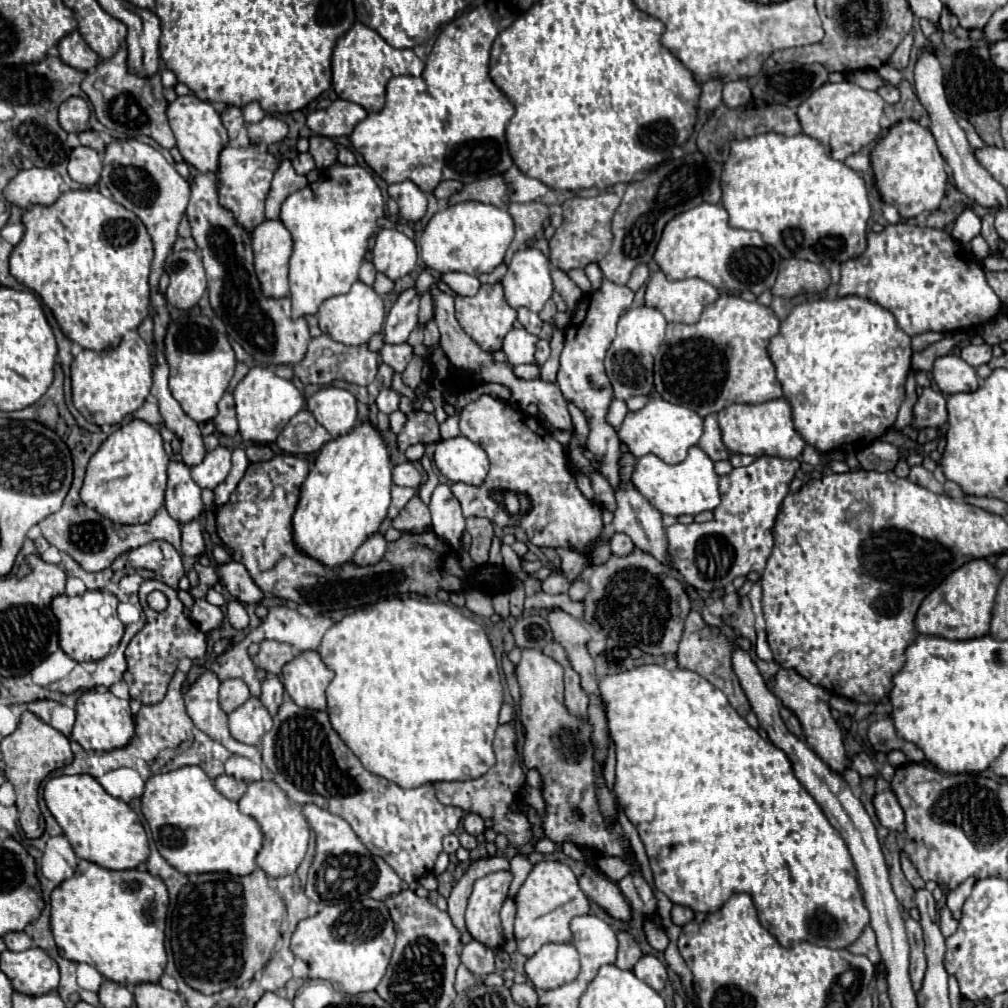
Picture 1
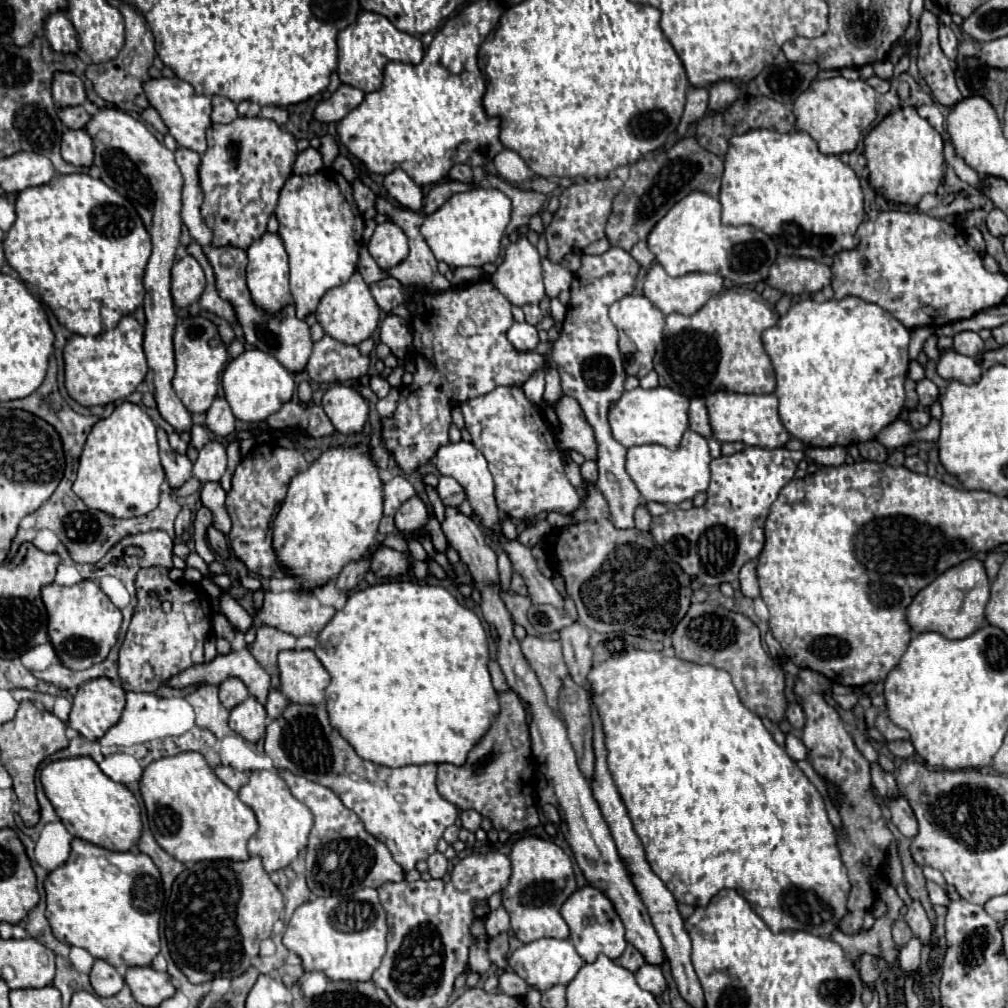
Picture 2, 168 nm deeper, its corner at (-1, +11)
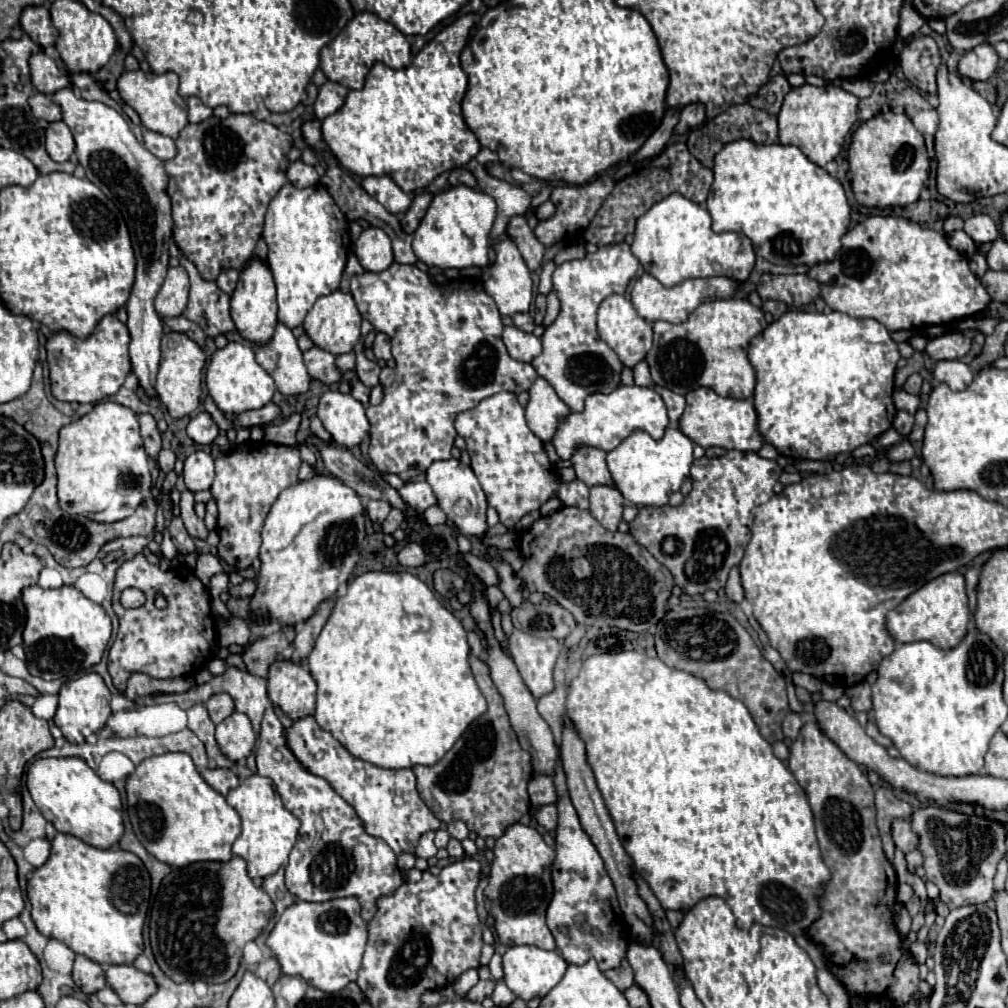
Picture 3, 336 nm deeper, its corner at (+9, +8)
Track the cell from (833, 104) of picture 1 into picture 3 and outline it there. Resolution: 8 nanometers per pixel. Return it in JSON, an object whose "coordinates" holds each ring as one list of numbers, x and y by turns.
{"coordinates":[[803,84,799,88,791,88,777,116,779,142,797,144,797,148,801,148,801,152,805,152,805,156,813,160,813,164,825,168,825,164,831,162,839,154,847,132,855,124,857,104,859,104,859,98,845,92,839,86,817,88,817,86]]}

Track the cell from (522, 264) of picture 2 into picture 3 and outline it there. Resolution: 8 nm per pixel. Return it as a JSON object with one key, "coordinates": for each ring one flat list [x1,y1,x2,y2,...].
{"coordinates":[[501,238,493,246,495,262,489,266,485,292,495,300,503,316,529,312,533,300,533,282,517,246,509,238]]}

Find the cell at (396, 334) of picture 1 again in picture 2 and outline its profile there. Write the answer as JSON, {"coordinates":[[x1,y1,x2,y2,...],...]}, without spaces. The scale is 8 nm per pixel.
{"coordinates":[[387,315,381,321,381,343,389,345,395,357,405,357,413,343,411,325,397,315]]}

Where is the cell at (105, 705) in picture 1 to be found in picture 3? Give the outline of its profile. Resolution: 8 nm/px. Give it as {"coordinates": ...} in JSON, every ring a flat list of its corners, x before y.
{"coordinates":[[91,672,81,678,69,680,59,690,59,706,57,706,53,722,61,728,63,736,69,742,85,742,87,736,99,732,107,724,107,720,111,716,109,700,111,700,111,692,99,674]]}

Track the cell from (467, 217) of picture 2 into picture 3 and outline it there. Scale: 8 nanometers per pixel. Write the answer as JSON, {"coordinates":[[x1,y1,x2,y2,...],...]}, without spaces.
{"coordinates":[[465,184,453,186,433,196,419,228,413,234,413,252,427,266,437,268,467,268,487,266,489,262,489,232,495,220,495,200]]}

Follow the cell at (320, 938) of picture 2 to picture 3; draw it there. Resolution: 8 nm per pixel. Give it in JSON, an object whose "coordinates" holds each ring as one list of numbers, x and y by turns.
{"coordinates":[[337,898,323,904,299,900,281,914,267,938,267,946,277,958,283,974,299,974,307,984,323,992,337,992,357,980,365,942,367,922,361,918,355,898]]}

